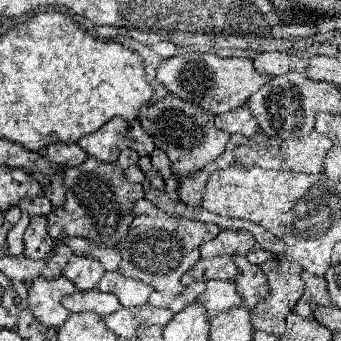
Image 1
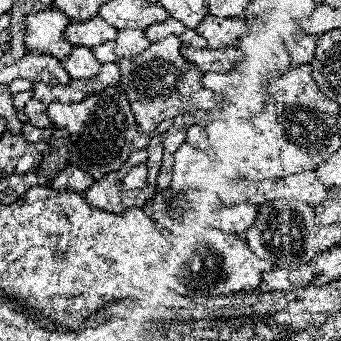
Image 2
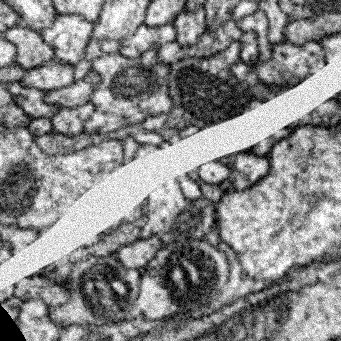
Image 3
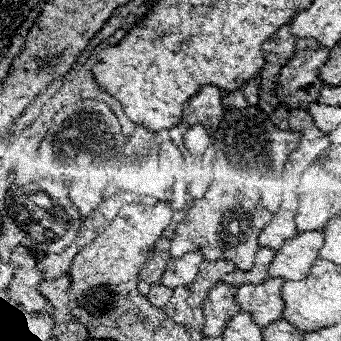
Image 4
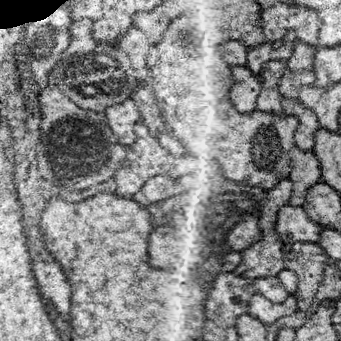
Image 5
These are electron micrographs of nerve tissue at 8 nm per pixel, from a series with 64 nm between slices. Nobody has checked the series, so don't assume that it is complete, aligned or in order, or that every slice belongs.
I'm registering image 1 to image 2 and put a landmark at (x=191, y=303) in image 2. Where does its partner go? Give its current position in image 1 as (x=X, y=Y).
(x=190, y=45)

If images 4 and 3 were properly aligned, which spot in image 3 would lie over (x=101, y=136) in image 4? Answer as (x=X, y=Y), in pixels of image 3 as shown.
(x=191, y=261)

